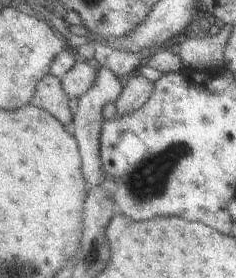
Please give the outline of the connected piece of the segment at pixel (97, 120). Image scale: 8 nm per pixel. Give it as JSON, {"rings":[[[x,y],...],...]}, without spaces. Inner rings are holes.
{"rings":[[[100,67],[99,79],[95,87],[79,98],[79,107],[74,115],[76,126],[75,137],[79,141],[82,148],[83,155],[83,171],[86,177],[89,177],[88,183],[91,187],[99,187],[105,179],[103,173],[103,161],[101,161],[102,149],[102,133],[104,130],[105,119],[103,119],[103,109],[105,105],[116,103],[124,92],[125,81],[120,76],[116,75],[111,69],[107,67]]]}

